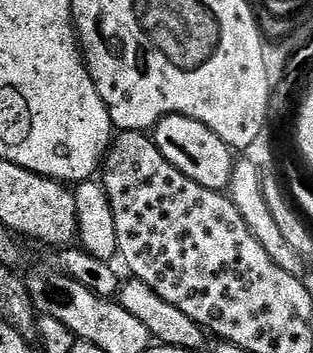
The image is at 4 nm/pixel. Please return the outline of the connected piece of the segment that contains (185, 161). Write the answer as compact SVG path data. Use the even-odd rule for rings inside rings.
M170 114L155 126L153 139L157 149L169 164L185 173L185 176L189 176L195 183L201 184L203 188L223 192L230 187L233 168L236 164L233 151L217 135L209 132L205 124L189 116Z

